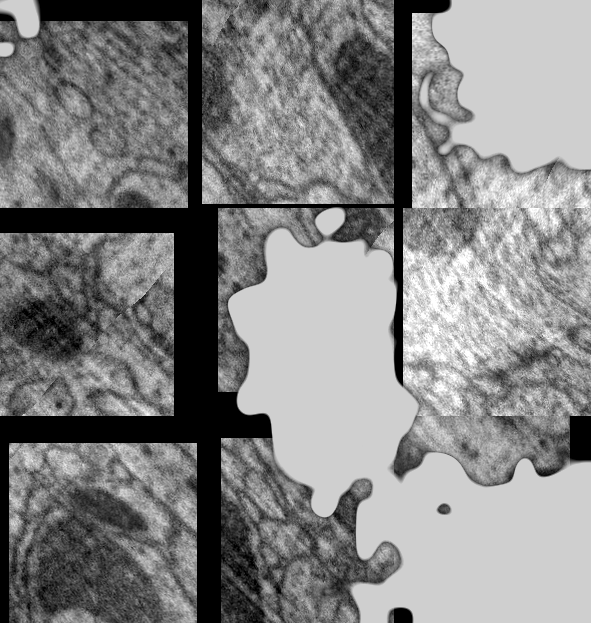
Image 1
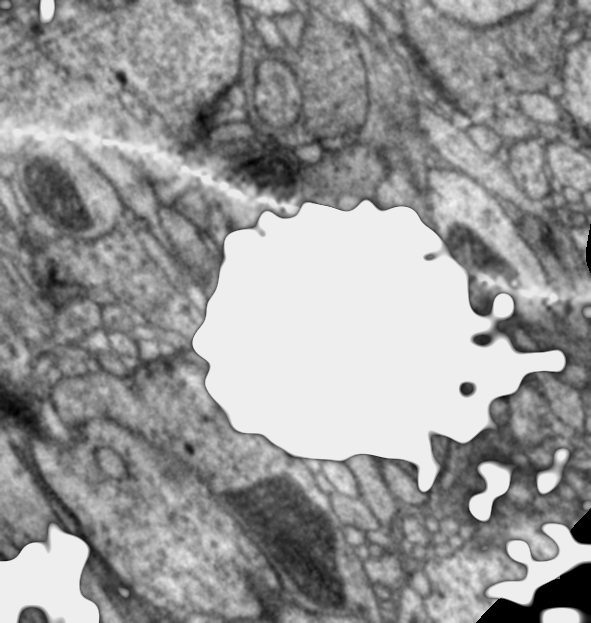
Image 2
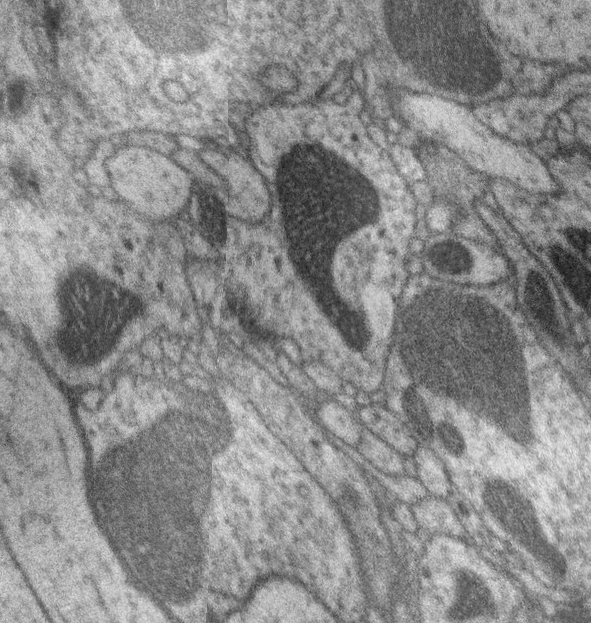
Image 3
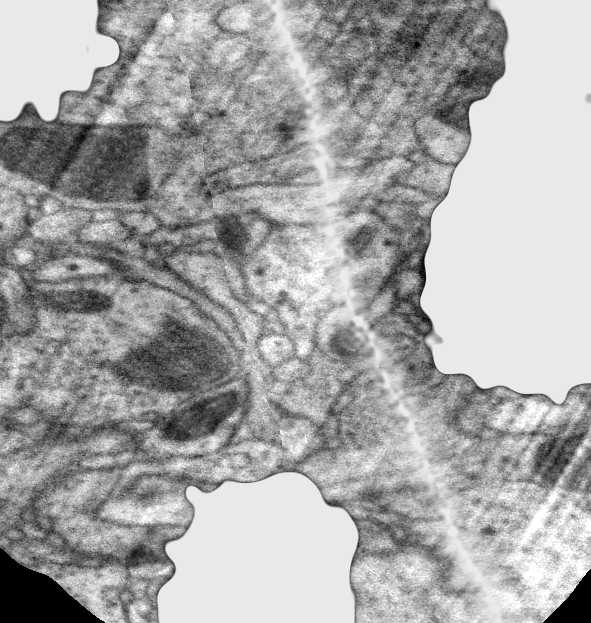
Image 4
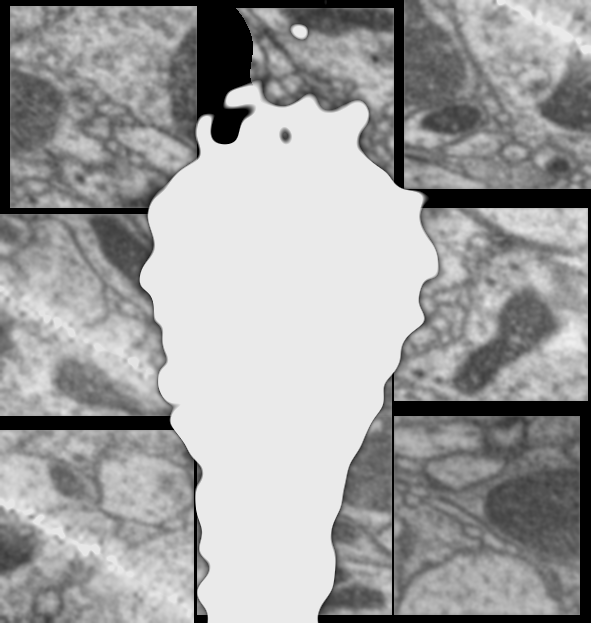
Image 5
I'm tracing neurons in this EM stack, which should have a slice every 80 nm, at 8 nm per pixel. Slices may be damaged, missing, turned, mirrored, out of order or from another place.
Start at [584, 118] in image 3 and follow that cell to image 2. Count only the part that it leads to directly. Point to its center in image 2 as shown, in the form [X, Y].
[540, 108]

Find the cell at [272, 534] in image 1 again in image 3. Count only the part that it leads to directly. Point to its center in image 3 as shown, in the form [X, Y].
[437, 516]

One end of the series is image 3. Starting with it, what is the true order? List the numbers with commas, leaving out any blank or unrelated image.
3, 5, 1, 4, 2

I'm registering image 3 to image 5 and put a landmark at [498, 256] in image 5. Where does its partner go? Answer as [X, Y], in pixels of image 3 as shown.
[85, 381]

